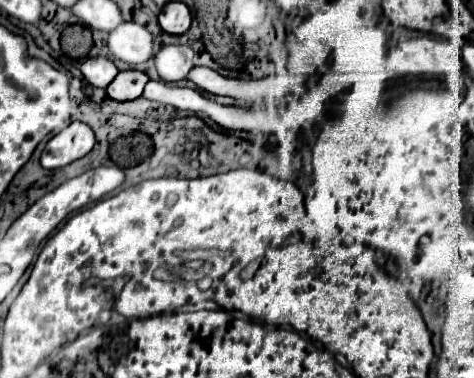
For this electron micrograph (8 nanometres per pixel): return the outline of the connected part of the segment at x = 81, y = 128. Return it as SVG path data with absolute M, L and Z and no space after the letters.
M73 121L61 133L57 133L41 155L43 169L61 169L81 157L85 157L95 145L95 135L89 125Z

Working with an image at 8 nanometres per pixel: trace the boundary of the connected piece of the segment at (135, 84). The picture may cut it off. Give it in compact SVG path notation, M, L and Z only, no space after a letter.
M121 71L107 87L107 95L115 101L133 101L141 97L149 77L141 71Z

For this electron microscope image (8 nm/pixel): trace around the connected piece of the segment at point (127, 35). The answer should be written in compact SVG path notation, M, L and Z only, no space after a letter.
M133 21L121 23L109 33L109 51L125 63L145 63L153 57L153 37L145 27Z

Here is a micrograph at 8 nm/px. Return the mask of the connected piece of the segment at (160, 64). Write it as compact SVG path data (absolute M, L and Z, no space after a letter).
M167 45L155 55L155 67L163 81L175 83L187 77L193 67L193 49L187 45Z

